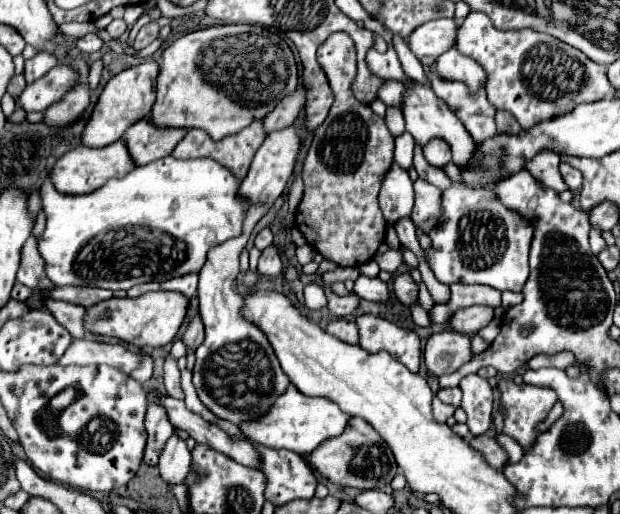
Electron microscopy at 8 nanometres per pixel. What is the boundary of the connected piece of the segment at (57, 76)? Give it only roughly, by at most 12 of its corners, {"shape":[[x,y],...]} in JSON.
{"shape":[[60,63],[28,83],[16,105],[46,111],[74,87],[76,73]]}

